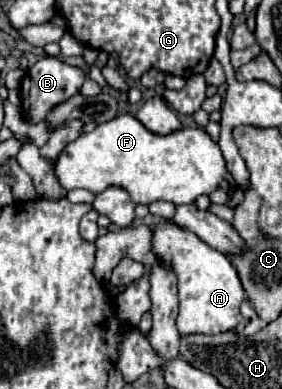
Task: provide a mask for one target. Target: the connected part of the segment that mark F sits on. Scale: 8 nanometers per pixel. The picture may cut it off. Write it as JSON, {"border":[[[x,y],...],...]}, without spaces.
{"border":[[[128,113],[98,125],[92,133],[80,135],[74,143],[66,145],[56,161],[56,175],[66,189],[84,187],[92,193],[100,193],[100,189],[108,185],[120,185],[130,193],[134,203],[142,205],[150,205],[158,199],[186,205],[216,189],[230,191],[236,187],[218,143],[212,141],[202,127],[186,127],[158,135]]]}

